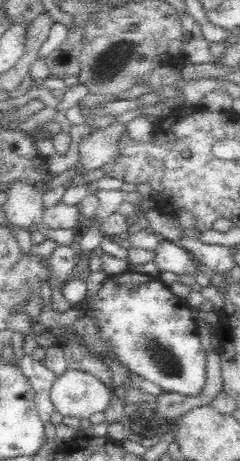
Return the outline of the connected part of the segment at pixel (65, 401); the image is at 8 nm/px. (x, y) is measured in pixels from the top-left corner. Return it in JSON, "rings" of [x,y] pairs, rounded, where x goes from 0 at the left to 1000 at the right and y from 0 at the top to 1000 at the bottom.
{"rings":[[[279,796],[267,809],[242,813],[208,844],[208,866],[221,874],[233,909],[263,902],[371,907],[404,892],[438,892],[458,874],[471,848],[425,824],[375,809]]]}

